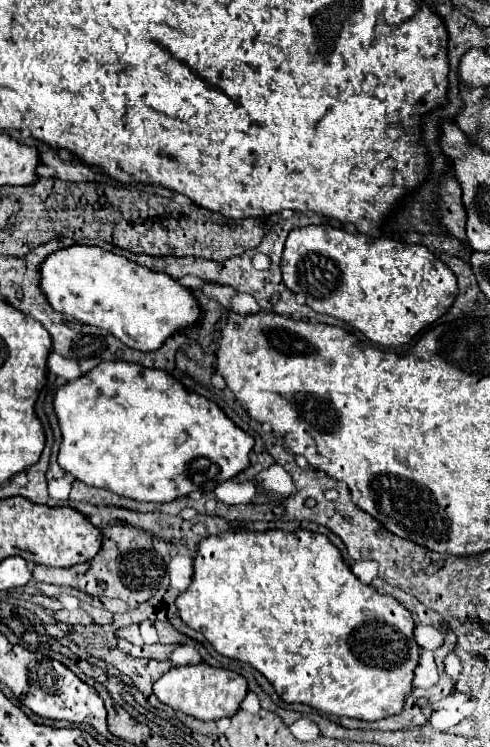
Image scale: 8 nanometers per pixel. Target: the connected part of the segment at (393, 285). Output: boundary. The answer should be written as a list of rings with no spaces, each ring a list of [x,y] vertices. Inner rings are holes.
[[[328,224],[294,228],[284,244],[280,268],[284,284],[294,294],[304,294],[306,304],[314,312],[340,318],[350,326],[358,328],[372,342],[386,348],[396,348],[410,342],[422,328],[436,322],[452,306],[458,294],[454,272],[426,246],[406,244],[386,236],[380,238],[368,238],[364,234],[354,236],[342,228],[334,228]]]

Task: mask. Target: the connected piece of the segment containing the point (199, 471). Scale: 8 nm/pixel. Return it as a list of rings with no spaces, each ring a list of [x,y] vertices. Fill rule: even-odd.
[[[102,362],[94,370],[90,370],[88,374],[76,378],[72,382],[66,382],[64,386],[60,386],[54,392],[52,404],[54,404],[54,414],[58,418],[60,432],[62,432],[62,444],[60,444],[60,450],[58,450],[58,464],[60,464],[60,468],[64,472],[72,474],[76,480],[80,480],[84,484],[102,486],[102,488],[106,488],[110,492],[116,492],[116,494],[132,498],[132,500],[140,500],[140,502],[170,502],[170,500],[176,500],[176,498],[182,498],[182,496],[190,494],[192,490],[212,492],[220,482],[230,480],[232,476],[236,476],[238,472],[248,468],[248,464],[250,464],[248,454],[250,454],[250,450],[254,446],[254,438],[250,434],[246,434],[244,430],[240,430],[212,400],[184,390],[182,384],[176,378],[172,378],[168,372],[164,372],[164,370],[150,370],[146,366],[132,364],[132,362]]]

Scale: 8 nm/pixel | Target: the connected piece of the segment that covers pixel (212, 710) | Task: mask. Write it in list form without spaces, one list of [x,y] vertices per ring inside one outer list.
[[[200,662],[194,666],[178,666],[178,668],[174,666],[166,676],[162,676],[154,684],[154,692],[160,702],[164,702],[174,710],[190,714],[198,720],[218,720],[236,714],[240,702],[248,694],[248,684],[246,678],[234,670],[214,668],[206,662]]]

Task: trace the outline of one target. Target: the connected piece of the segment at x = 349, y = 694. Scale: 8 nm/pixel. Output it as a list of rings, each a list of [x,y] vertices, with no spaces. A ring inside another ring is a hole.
[[[266,530],[266,532],[244,532],[244,534],[242,532],[222,532],[222,534],[216,534],[216,536],[206,536],[198,544],[198,552],[196,552],[196,558],[194,558],[192,582],[176,598],[176,608],[178,608],[178,616],[184,620],[184,624],[202,632],[204,638],[212,644],[212,648],[218,654],[222,654],[226,658],[246,662],[252,668],[256,668],[260,674],[264,674],[266,680],[274,686],[276,694],[284,702],[300,702],[300,704],[308,704],[316,710],[322,710],[326,714],[348,716],[348,718],[372,722],[372,720],[380,720],[380,718],[398,714],[404,706],[406,694],[412,690],[414,668],[418,664],[418,644],[412,638],[412,628],[414,628],[412,614],[398,600],[376,592],[368,584],[362,584],[352,574],[352,570],[344,564],[338,548],[324,534],[308,532],[308,530],[296,530],[296,532]]]

